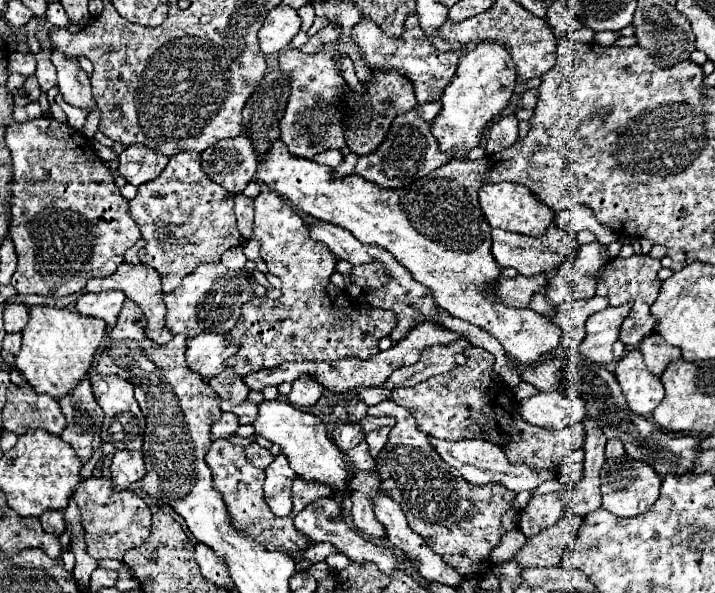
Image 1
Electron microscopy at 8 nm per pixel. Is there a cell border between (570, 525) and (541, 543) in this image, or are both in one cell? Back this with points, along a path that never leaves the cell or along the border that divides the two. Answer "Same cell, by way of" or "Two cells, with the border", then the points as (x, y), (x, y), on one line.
Same cell, by way of (556, 536)

